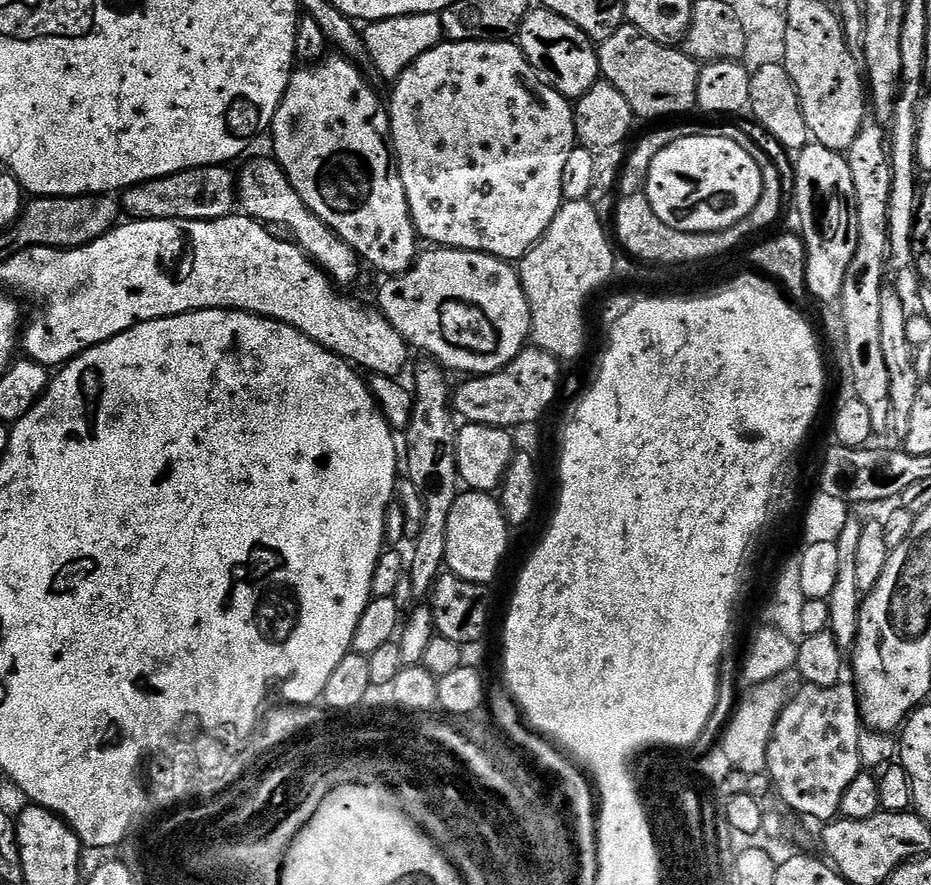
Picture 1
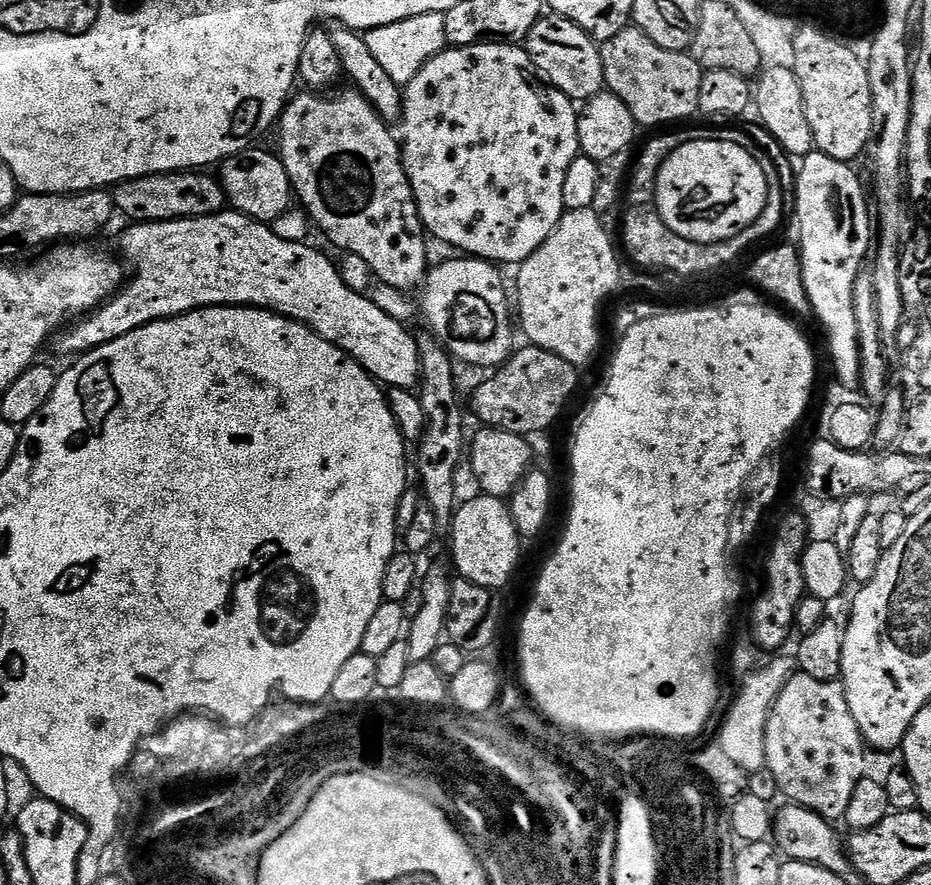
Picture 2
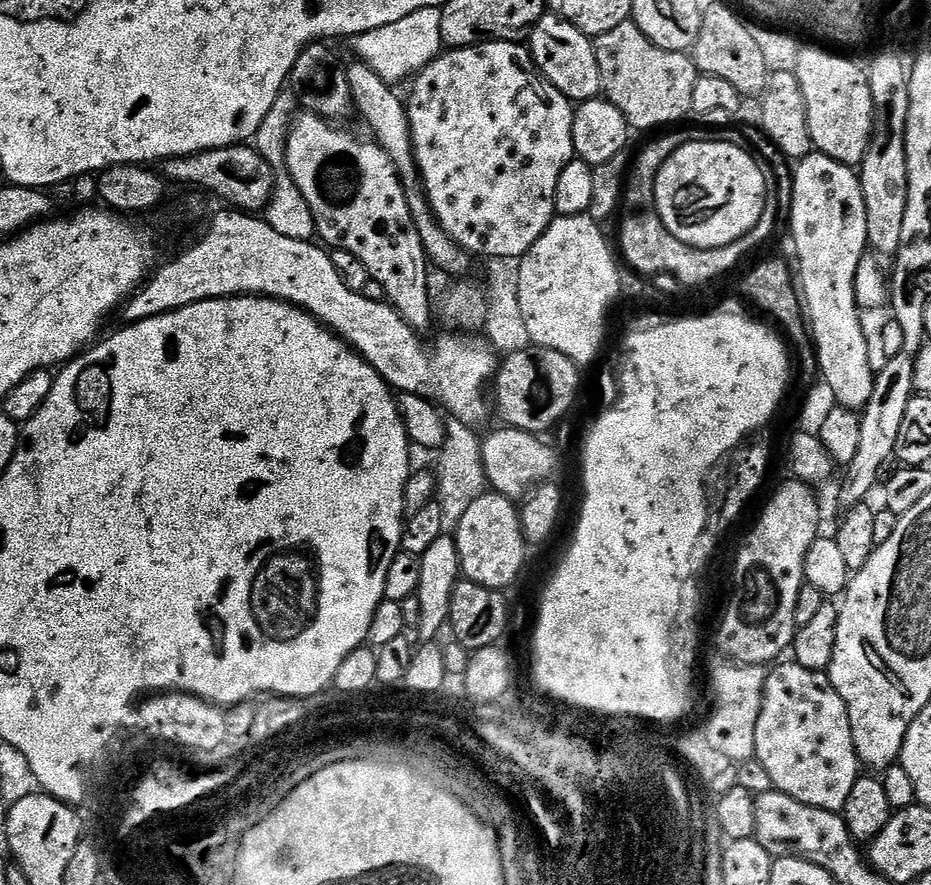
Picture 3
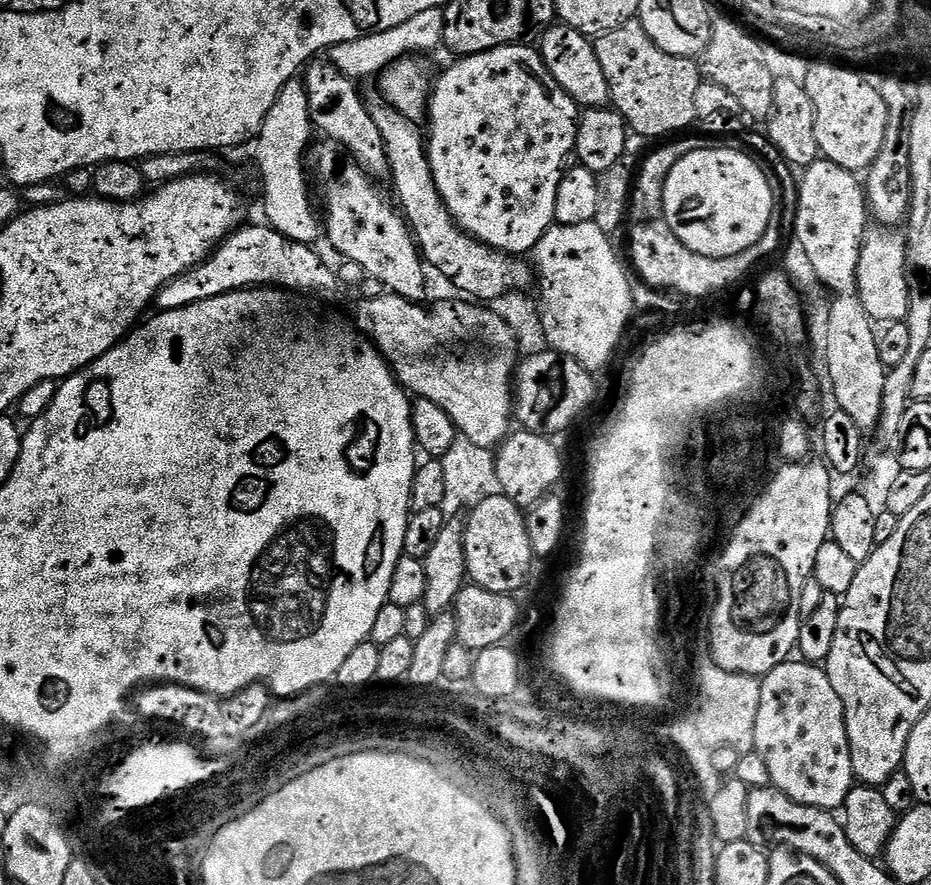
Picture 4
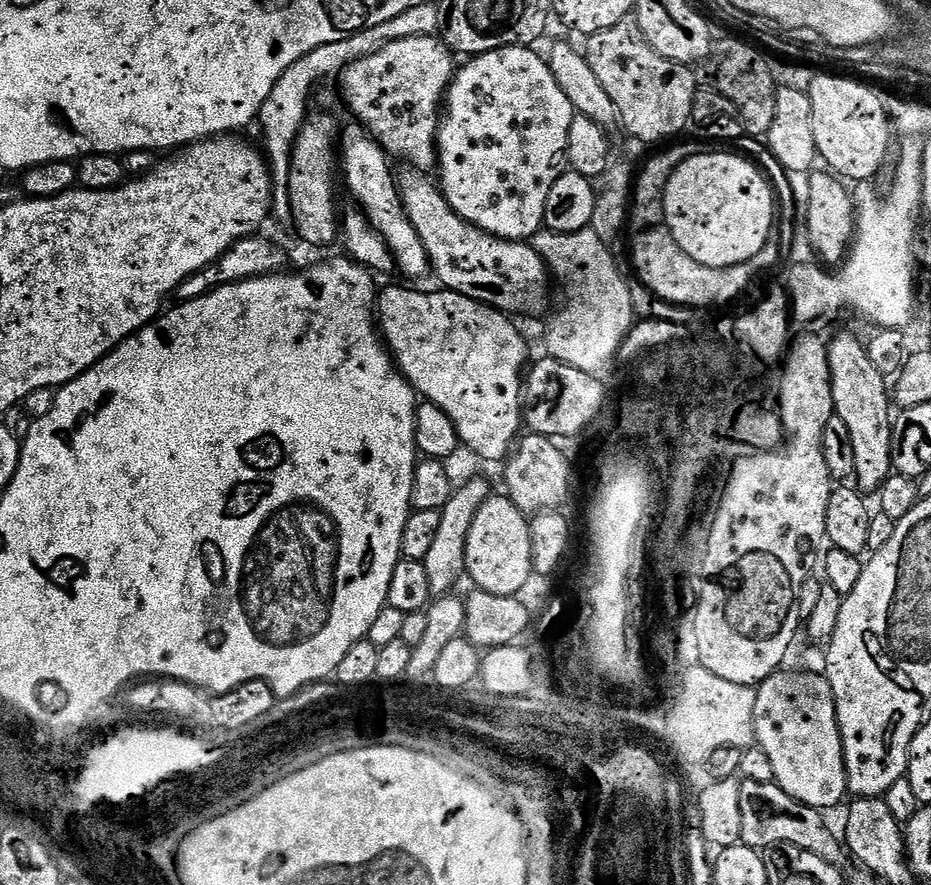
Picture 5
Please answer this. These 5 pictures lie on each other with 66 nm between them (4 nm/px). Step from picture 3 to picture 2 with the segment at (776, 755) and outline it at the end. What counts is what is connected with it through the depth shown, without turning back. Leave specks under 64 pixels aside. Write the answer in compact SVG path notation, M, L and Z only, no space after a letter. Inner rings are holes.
M801 672L792 674L780 690L765 728L765 767L774 774L781 795L833 822L843 819L854 786L865 775L864 752L866 745L849 712L843 683L811 678Z

